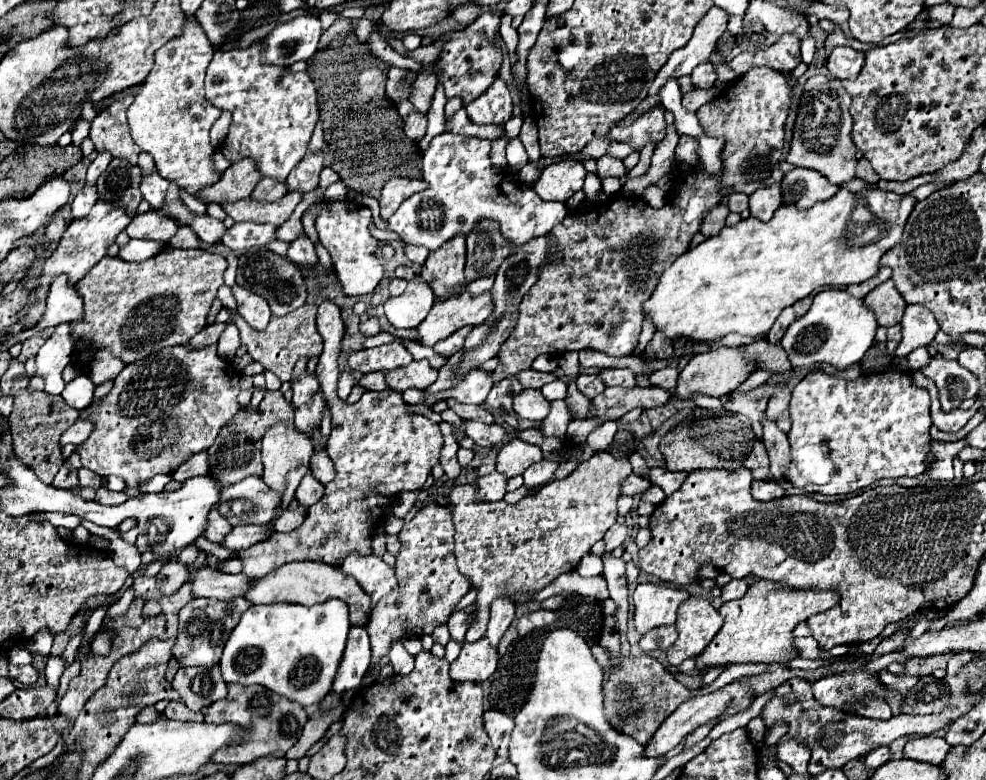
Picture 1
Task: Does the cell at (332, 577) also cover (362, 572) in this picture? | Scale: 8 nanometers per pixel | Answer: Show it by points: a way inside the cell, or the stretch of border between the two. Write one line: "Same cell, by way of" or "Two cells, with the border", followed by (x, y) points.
Two cells, with the border (341, 567), (344, 575), (355, 579), (362, 588), (362, 591), (368, 595), (371, 608)

